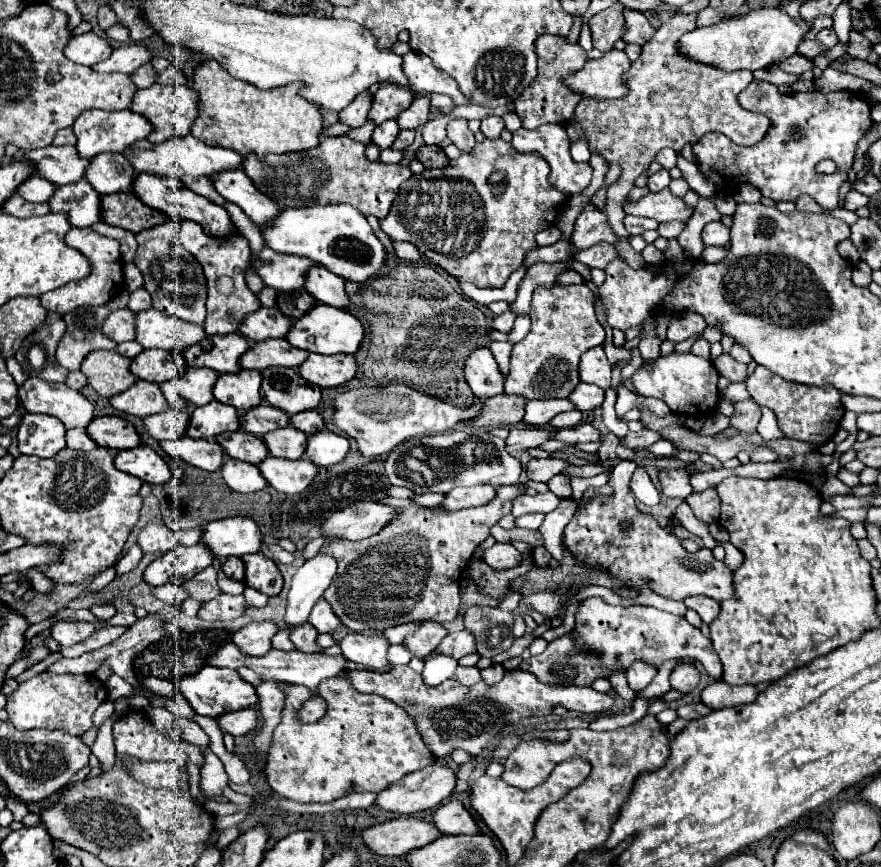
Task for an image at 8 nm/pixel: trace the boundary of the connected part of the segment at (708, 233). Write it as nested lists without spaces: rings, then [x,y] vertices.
[[[718,221],[708,223],[702,229],[702,241],[704,245],[716,245],[716,247],[726,247],[730,241],[730,229]]]

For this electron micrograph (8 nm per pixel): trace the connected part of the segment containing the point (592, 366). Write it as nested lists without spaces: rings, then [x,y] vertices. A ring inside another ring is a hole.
[[[602,345],[582,355],[580,359],[580,381],[582,383],[594,383],[606,391],[610,387],[610,375],[612,375],[612,365],[608,363]]]

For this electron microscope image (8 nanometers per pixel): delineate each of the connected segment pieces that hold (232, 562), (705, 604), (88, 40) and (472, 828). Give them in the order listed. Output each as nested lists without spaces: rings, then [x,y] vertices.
[[[228,557],[228,561],[222,565],[222,573],[230,579],[242,581],[244,579],[244,563],[238,557]]]
[[[690,597],[684,603],[690,609],[694,609],[700,615],[702,623],[706,623],[706,625],[710,625],[714,621],[714,617],[720,613],[720,603],[716,603],[714,599],[708,599],[708,597]]]
[[[92,31],[72,37],[64,49],[66,49],[64,55],[70,61],[74,61],[78,65],[88,65],[88,67],[98,61],[108,59],[108,55],[112,53],[110,45],[104,39],[100,39],[98,35],[94,35]]]
[[[450,799],[448,803],[440,805],[432,815],[432,823],[436,825],[440,833],[446,833],[446,835],[476,835],[478,833],[476,821],[458,799]]]

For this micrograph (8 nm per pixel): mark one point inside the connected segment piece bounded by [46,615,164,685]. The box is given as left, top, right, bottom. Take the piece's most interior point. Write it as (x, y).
(119, 655)

